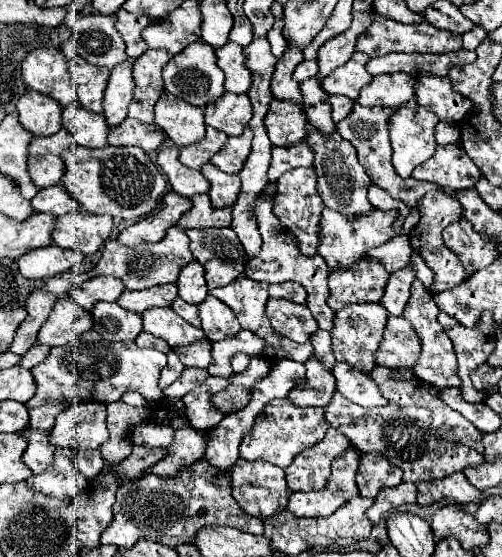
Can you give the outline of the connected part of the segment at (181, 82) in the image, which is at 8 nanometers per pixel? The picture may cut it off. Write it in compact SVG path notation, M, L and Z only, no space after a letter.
M202 40L186 46L178 56L172 56L170 62L162 68L162 76L164 76L166 92L200 108L204 108L208 102L216 102L226 92L222 86L224 74L216 64L214 48Z

